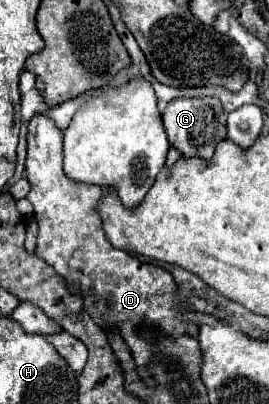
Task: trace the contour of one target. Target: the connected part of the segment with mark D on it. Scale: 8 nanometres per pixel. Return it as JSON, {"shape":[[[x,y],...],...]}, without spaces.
{"shape":[[[33,115],[29,121],[25,169],[31,183],[27,199],[33,203],[35,219],[39,223],[37,257],[47,261],[65,281],[79,281],[79,291],[91,319],[103,329],[107,329],[107,325],[117,325],[131,347],[143,381],[149,386],[157,385],[153,377],[145,373],[153,347],[141,341],[133,329],[139,323],[149,323],[161,327],[173,337],[187,333],[187,321],[181,321],[179,317],[183,309],[177,303],[171,275],[153,263],[141,263],[127,251],[117,251],[107,241],[101,219],[95,213],[103,191],[99,185],[77,183],[65,175],[63,131],[47,115]]]}

